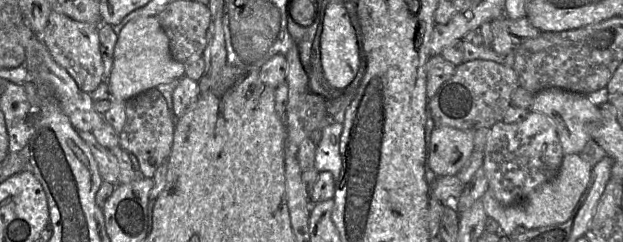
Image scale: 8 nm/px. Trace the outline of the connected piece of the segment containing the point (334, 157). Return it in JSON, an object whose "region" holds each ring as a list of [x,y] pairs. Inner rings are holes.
{"region":[[[336,122],[326,125],[322,130],[322,138],[317,144],[314,167],[320,173],[329,171],[332,173],[337,186],[342,160],[340,155],[340,138],[343,123]]]}

